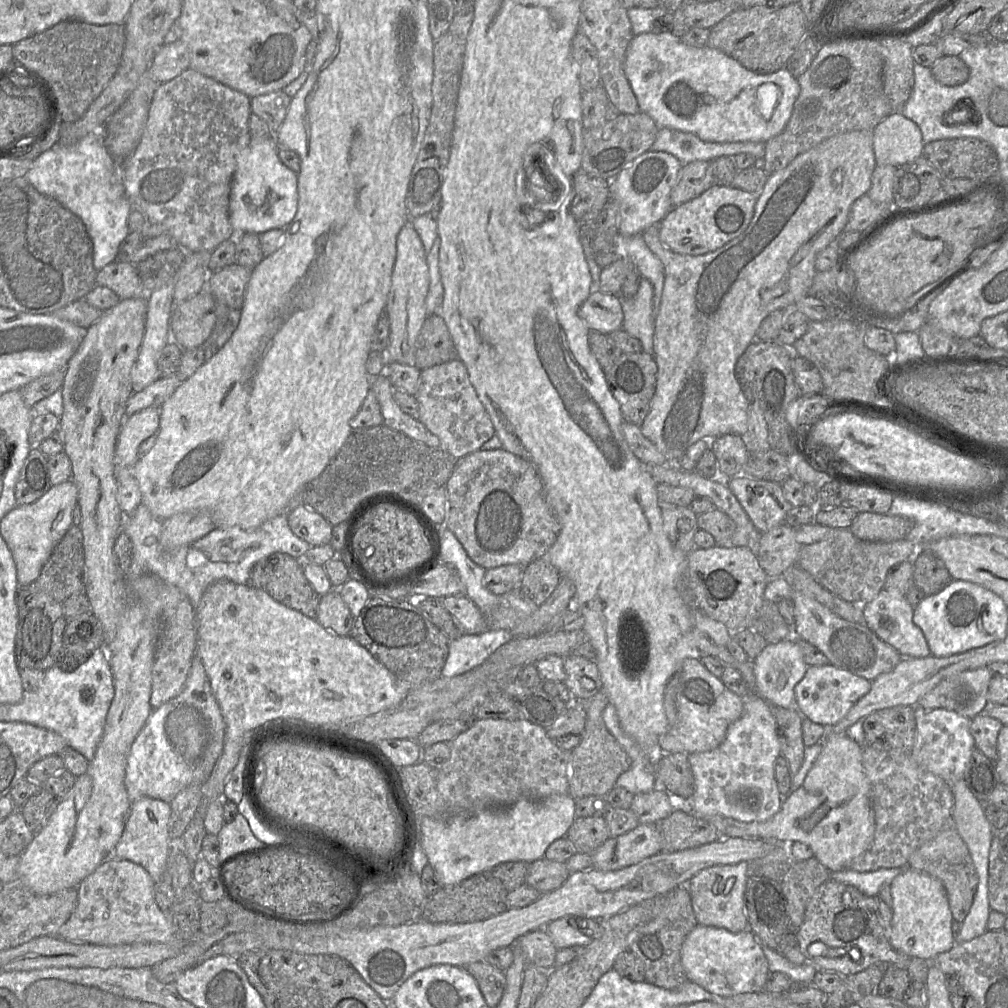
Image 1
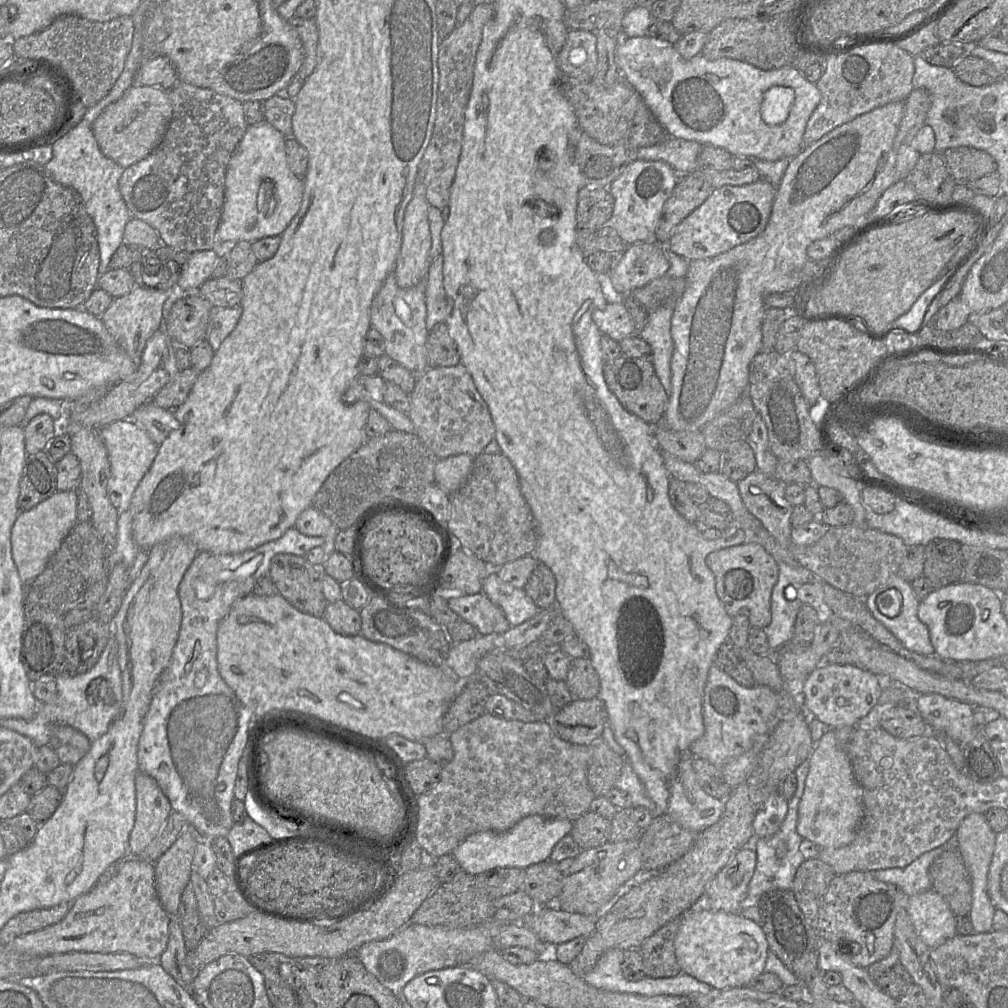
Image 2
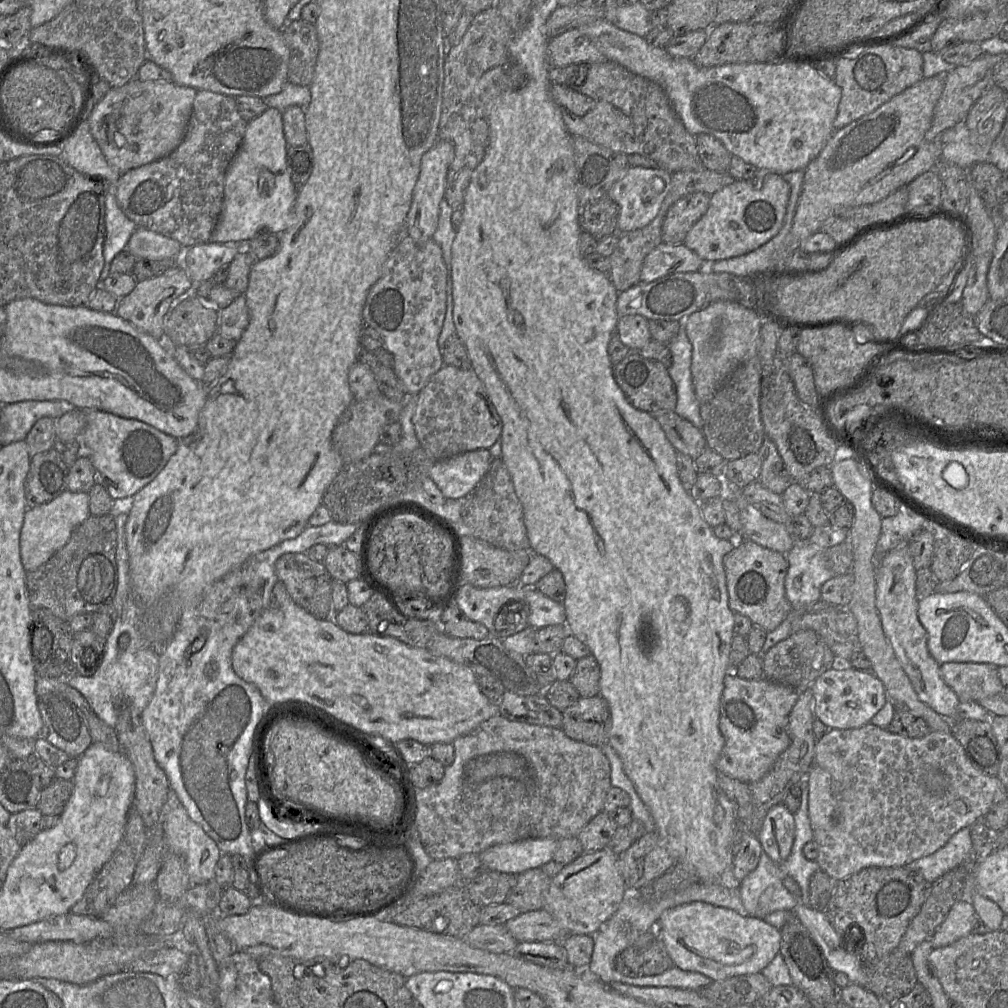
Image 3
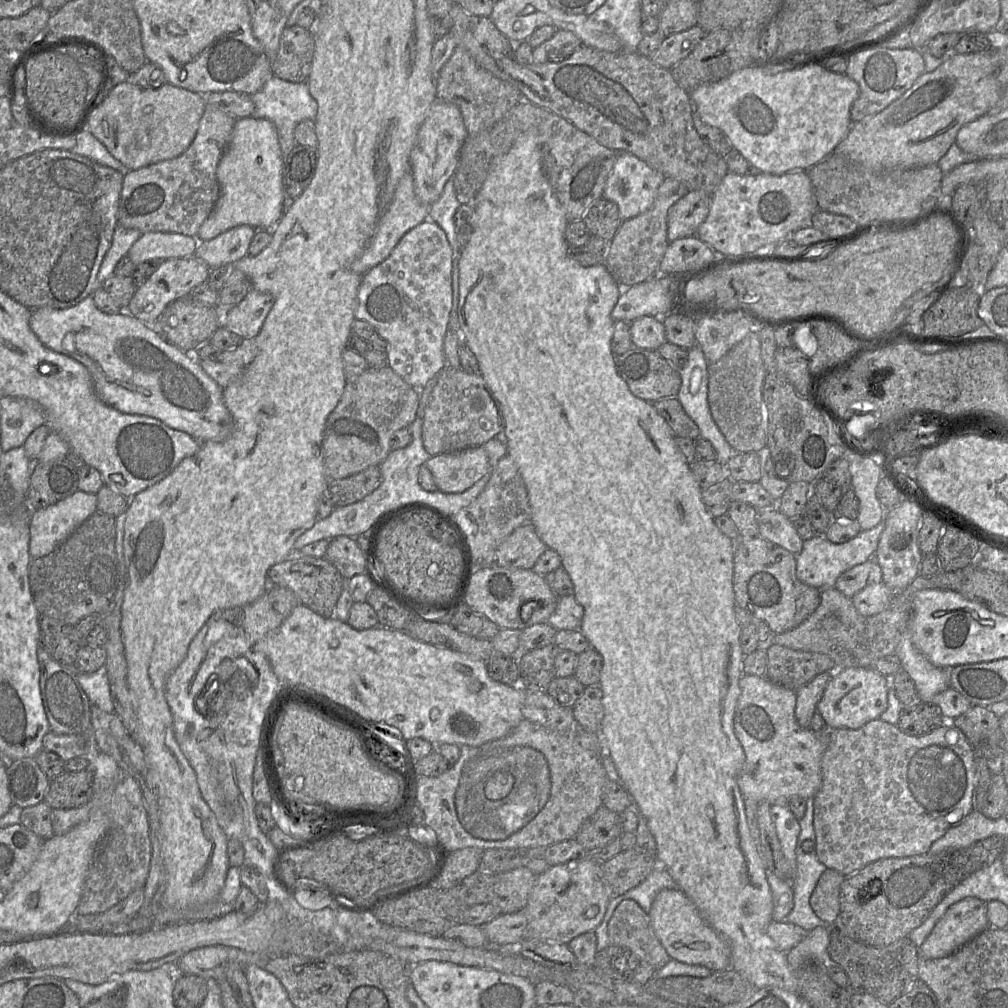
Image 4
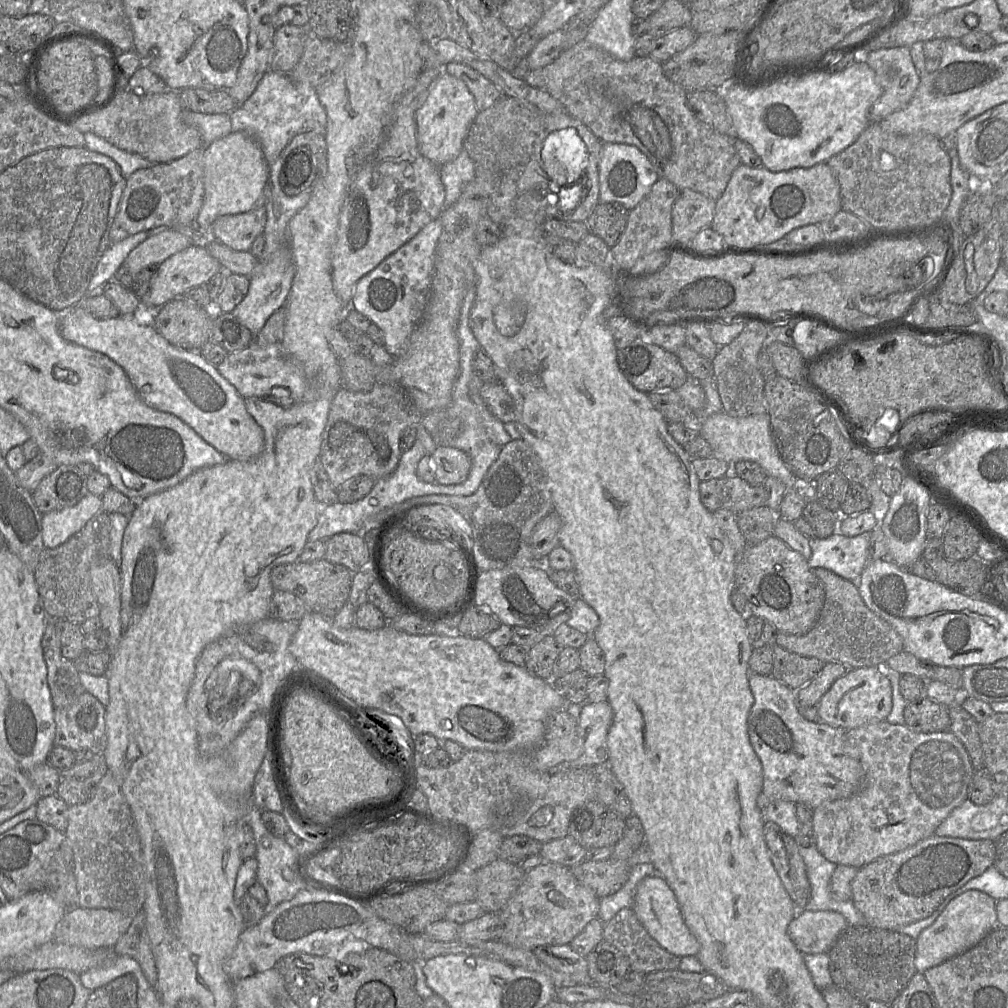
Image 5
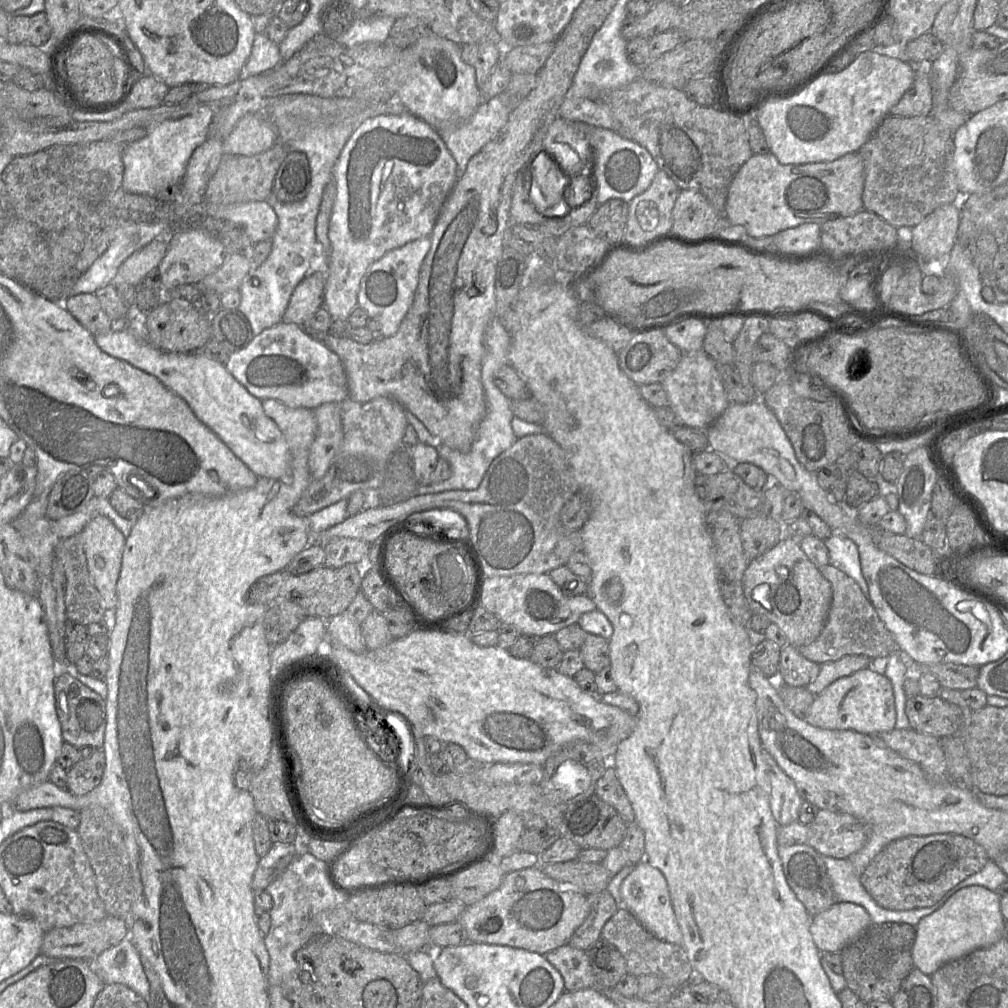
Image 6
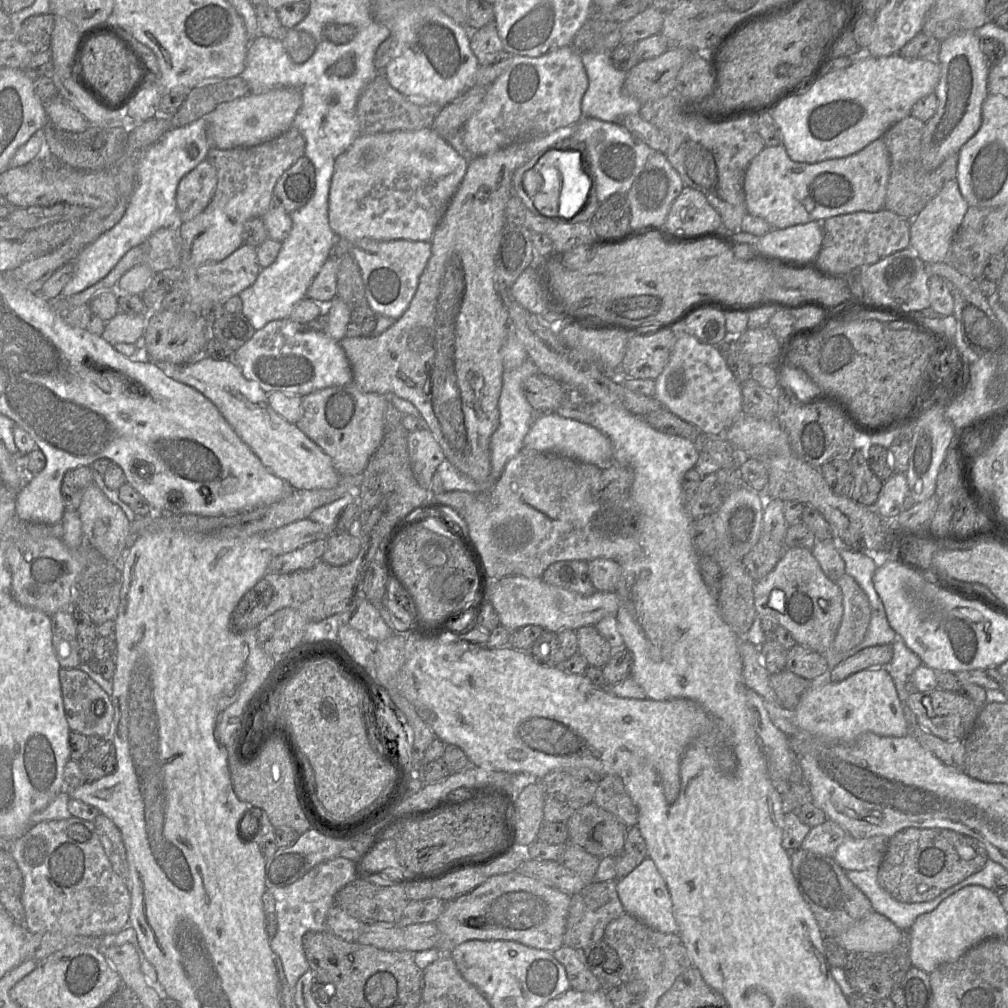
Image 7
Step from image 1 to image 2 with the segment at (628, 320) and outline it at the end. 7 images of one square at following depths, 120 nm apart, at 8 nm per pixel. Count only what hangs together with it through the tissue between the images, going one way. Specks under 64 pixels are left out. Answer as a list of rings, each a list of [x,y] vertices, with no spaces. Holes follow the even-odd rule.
[[[662,307],[648,313],[647,324],[639,333],[652,350],[652,363],[668,396],[671,394],[671,358],[674,344],[671,337],[672,308]]]

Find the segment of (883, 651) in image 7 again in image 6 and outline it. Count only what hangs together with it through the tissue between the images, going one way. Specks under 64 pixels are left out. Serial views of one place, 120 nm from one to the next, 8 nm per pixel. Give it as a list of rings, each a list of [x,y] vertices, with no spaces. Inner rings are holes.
[[[849,655],[834,662],[821,665],[816,679],[809,683],[806,688],[814,695],[820,694],[826,687],[837,679],[849,676],[860,669],[866,668],[871,659],[864,655]]]

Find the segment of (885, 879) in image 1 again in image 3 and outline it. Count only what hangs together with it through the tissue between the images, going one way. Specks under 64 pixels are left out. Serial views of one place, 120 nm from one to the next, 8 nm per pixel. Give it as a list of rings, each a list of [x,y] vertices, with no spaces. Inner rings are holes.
[[[965,827],[956,832],[943,847],[933,854],[915,860],[904,867],[932,884],[968,860],[971,853],[971,831],[970,827]]]

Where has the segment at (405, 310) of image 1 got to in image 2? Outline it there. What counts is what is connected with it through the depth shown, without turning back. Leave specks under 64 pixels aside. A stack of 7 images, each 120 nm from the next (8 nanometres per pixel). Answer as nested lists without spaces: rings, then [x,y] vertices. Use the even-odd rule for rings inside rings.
[[[417,173],[417,181],[415,183],[413,196],[405,210],[404,221],[403,221],[402,244],[395,265],[396,281],[401,288],[411,288],[417,285],[422,280],[425,280],[427,277],[429,266],[430,266],[430,247],[431,247],[431,233],[430,233],[429,220],[428,220],[429,206],[430,205],[426,198],[426,188],[423,183],[418,181],[418,173]]]

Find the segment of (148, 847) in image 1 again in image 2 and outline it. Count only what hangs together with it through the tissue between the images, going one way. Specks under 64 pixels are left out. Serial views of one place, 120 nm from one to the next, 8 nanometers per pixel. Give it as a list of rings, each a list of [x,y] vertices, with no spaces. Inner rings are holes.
[[[139,771],[135,790],[136,816],[129,837],[128,852],[132,857],[140,857],[159,834],[173,810],[169,799],[153,777]]]

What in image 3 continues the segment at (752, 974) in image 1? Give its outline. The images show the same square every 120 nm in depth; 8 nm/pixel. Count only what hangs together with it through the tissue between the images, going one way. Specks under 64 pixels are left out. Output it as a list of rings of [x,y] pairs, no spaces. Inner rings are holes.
[[[694,901],[665,910],[657,923],[657,937],[664,942],[674,966],[685,971],[699,972],[713,981],[761,972],[779,954],[781,943],[780,929],[763,919],[742,916],[732,909],[703,901]]]

